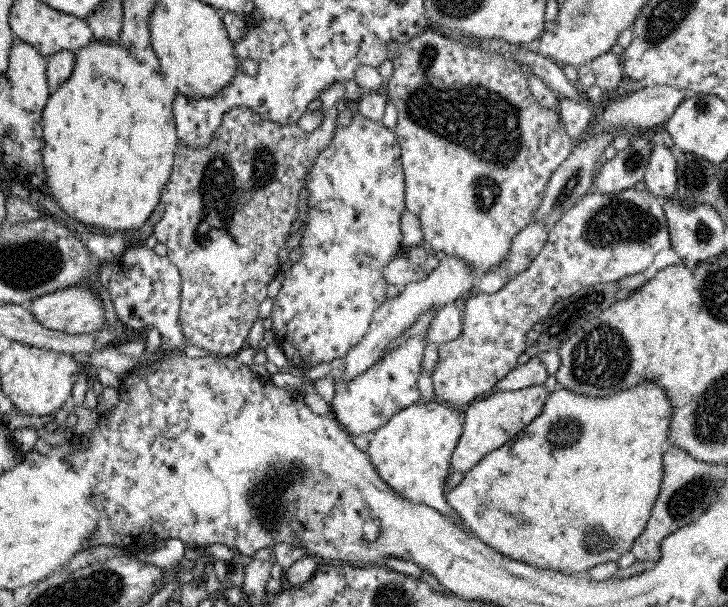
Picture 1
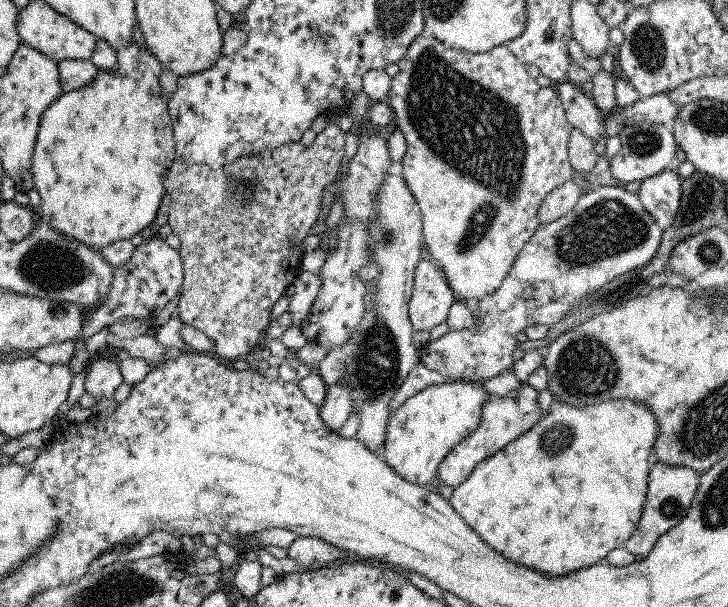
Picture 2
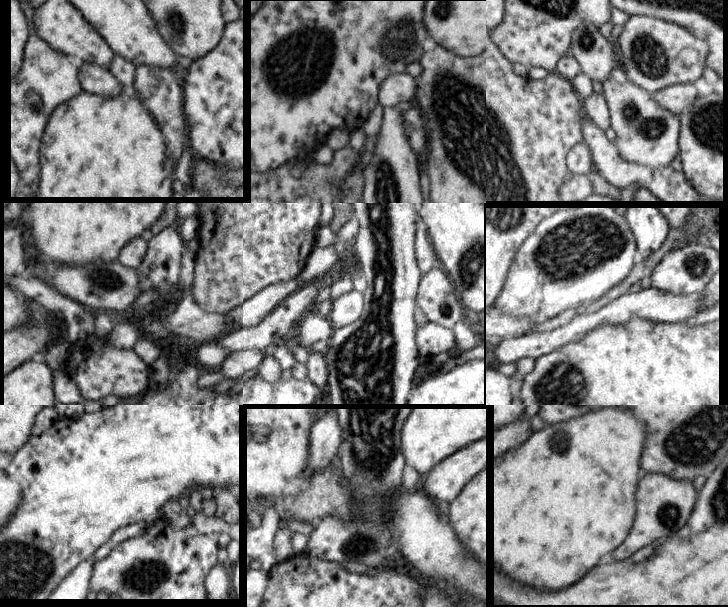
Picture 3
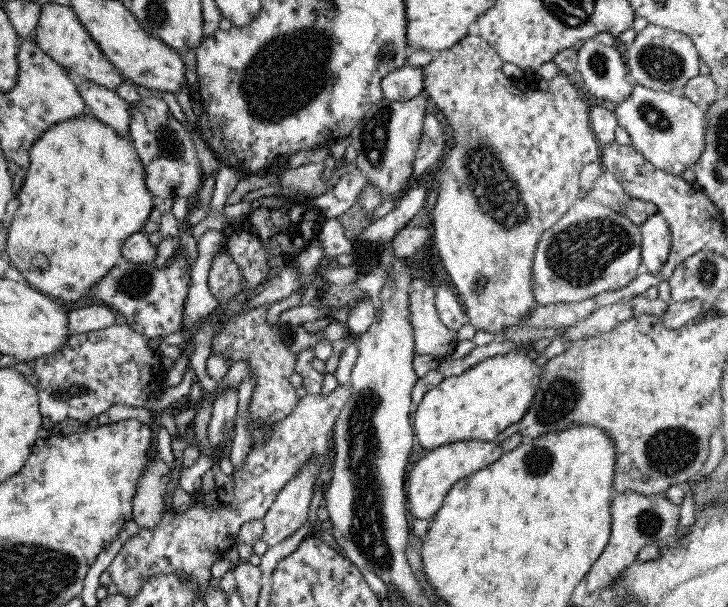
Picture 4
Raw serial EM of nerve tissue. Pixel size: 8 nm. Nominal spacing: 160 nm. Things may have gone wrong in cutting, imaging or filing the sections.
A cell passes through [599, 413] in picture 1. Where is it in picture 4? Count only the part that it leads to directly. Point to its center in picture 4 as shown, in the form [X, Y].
[508, 545]

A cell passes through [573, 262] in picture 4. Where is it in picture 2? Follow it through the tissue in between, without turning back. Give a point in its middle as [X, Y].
[607, 234]

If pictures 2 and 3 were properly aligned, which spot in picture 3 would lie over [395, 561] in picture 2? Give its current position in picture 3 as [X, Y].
[398, 565]

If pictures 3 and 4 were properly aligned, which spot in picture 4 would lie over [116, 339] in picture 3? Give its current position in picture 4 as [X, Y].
[112, 339]

